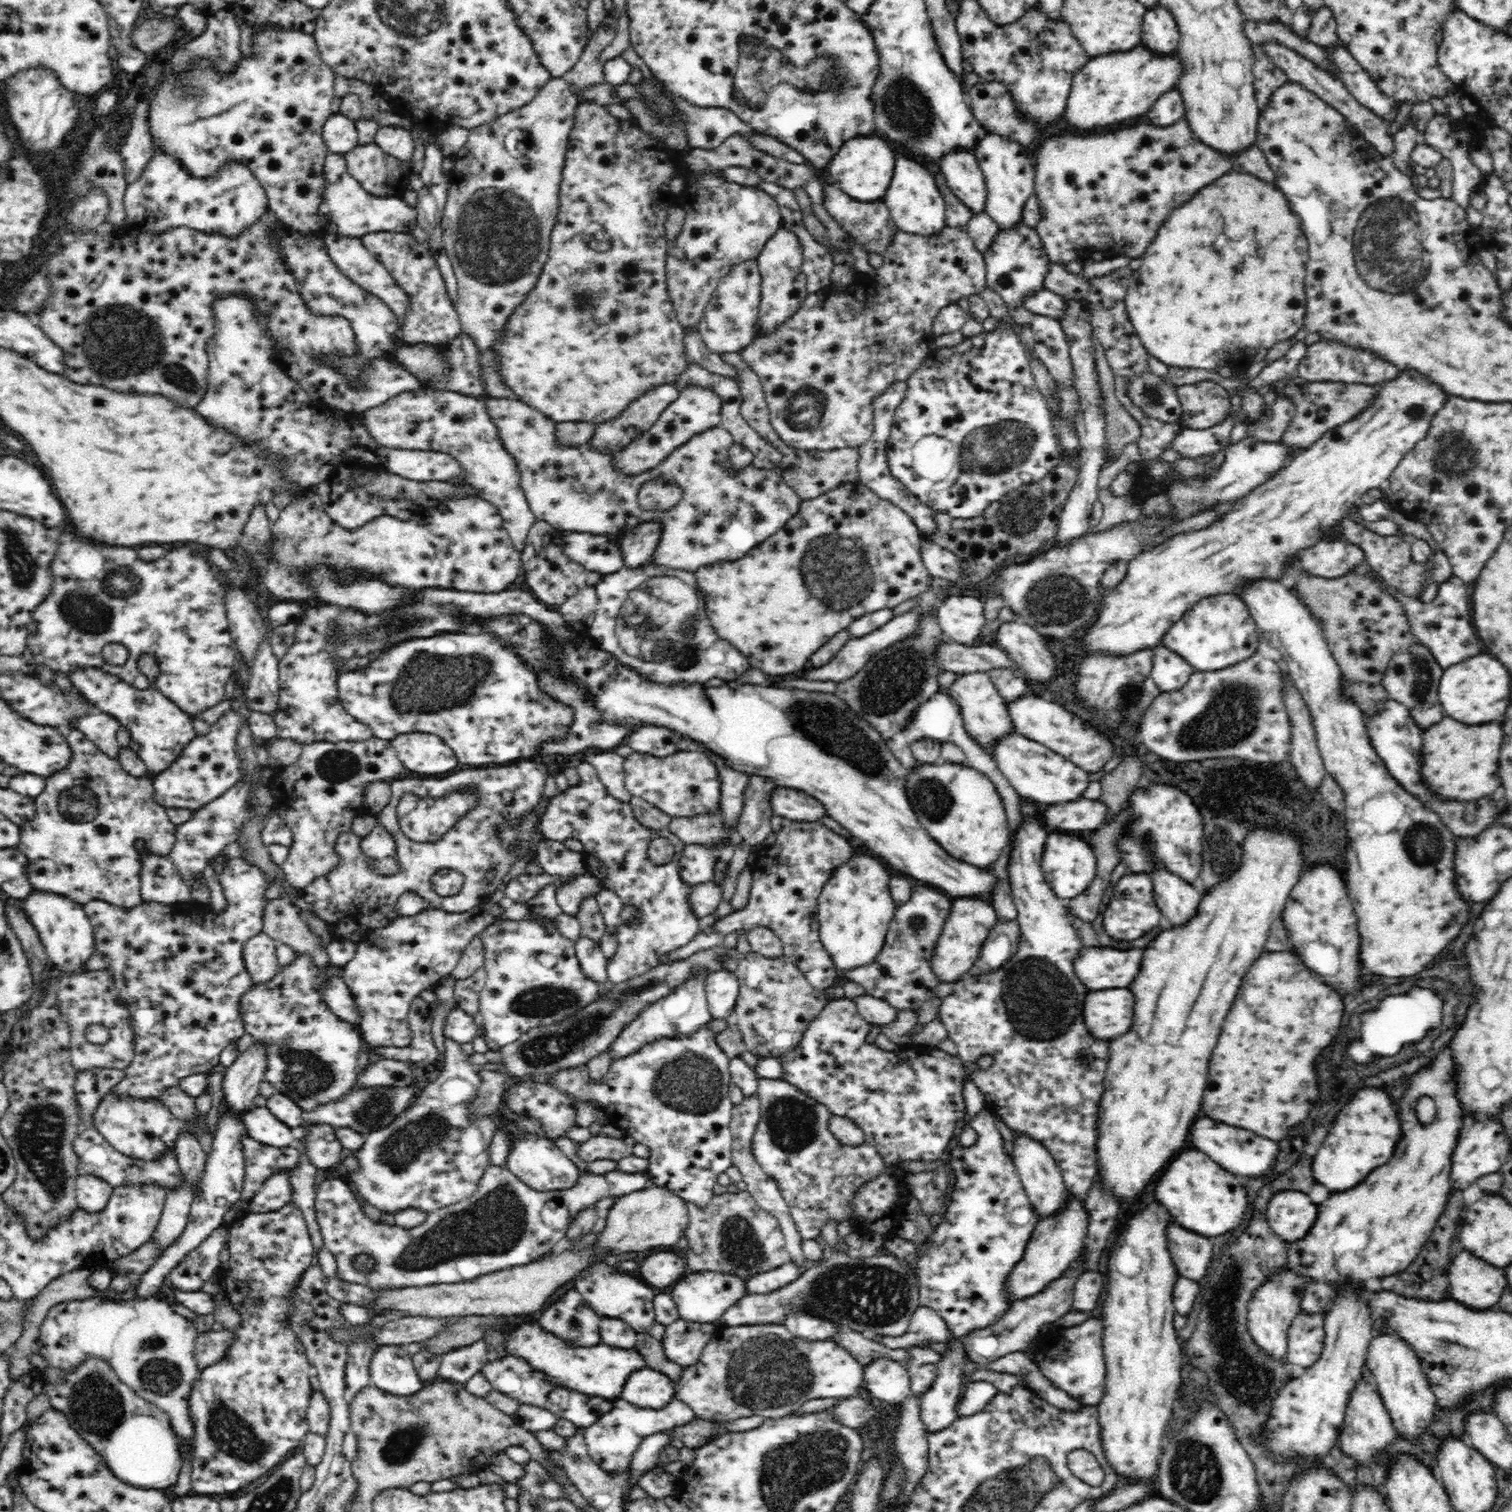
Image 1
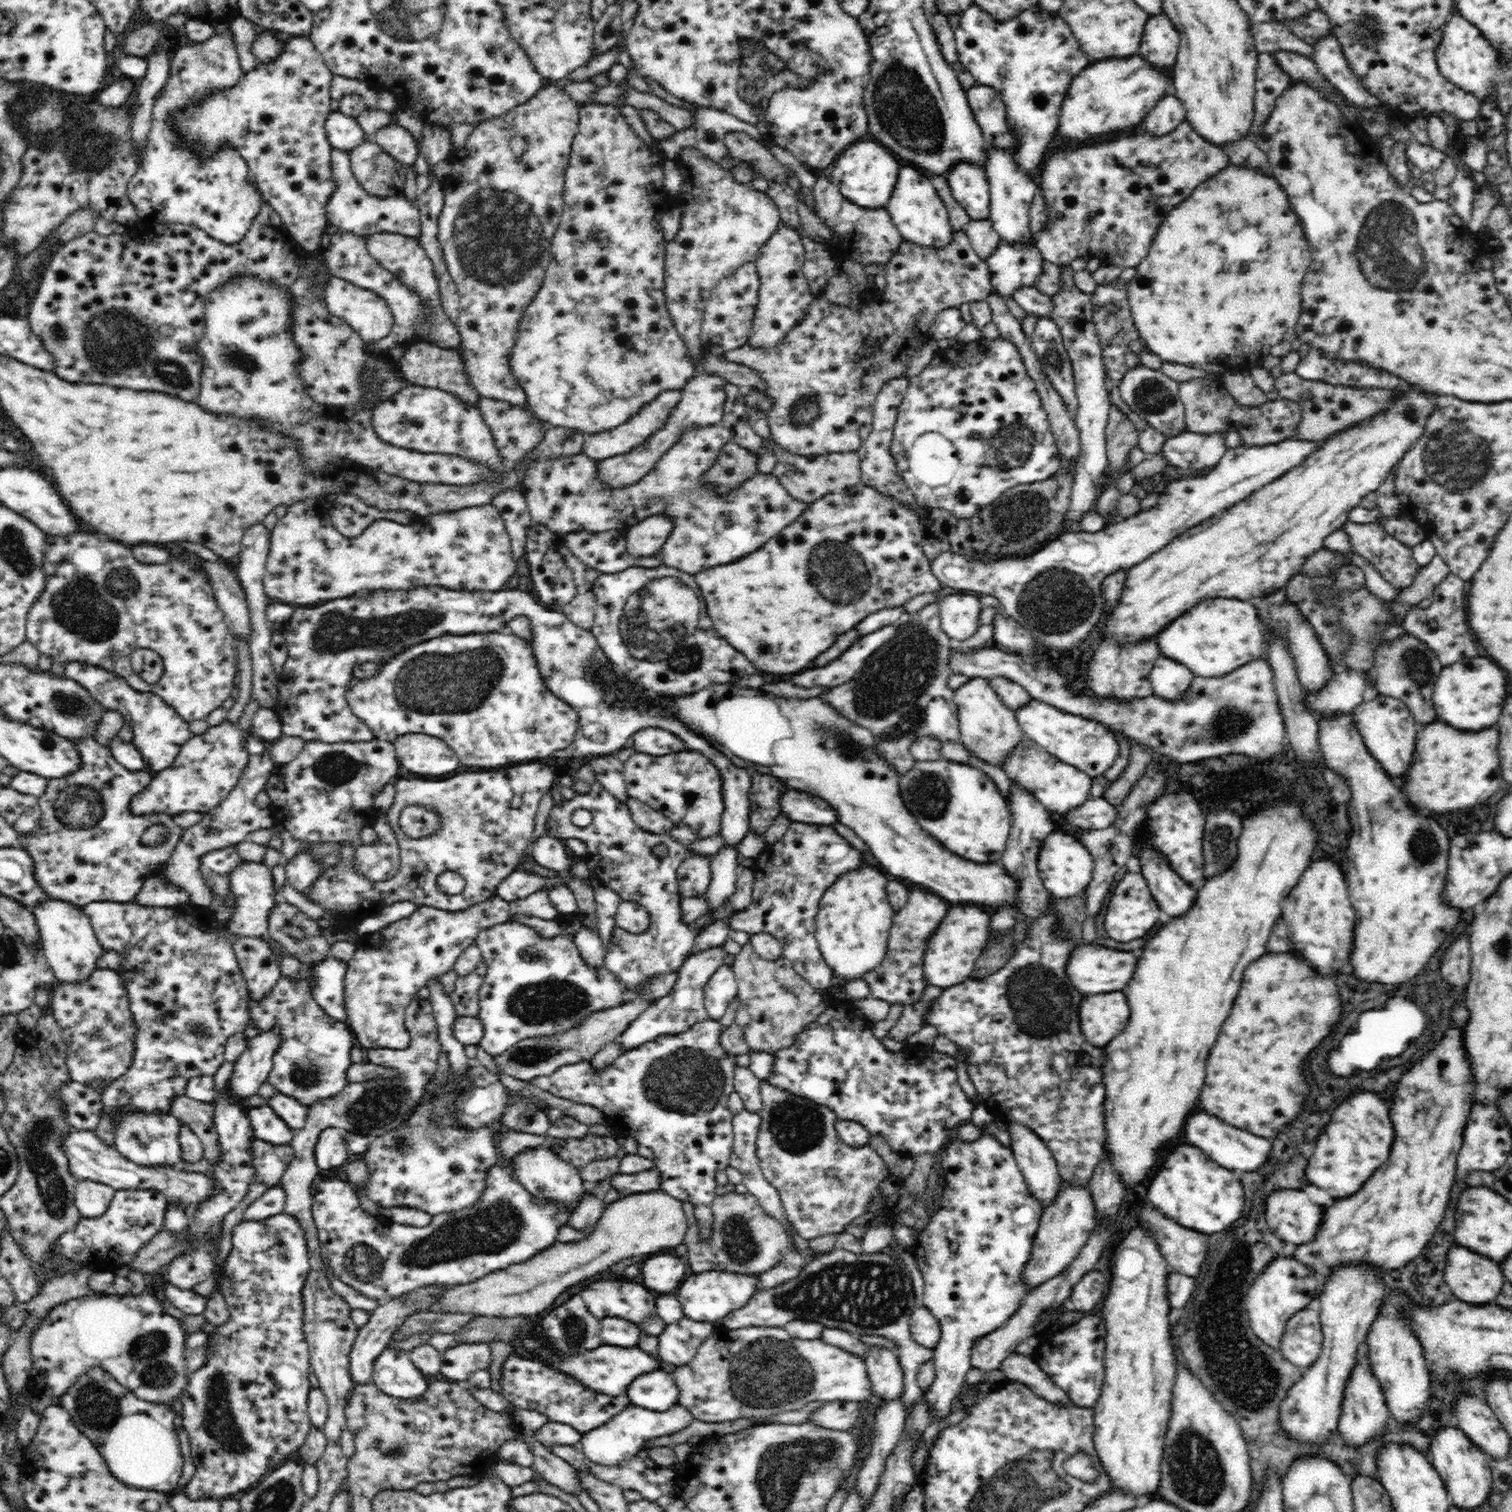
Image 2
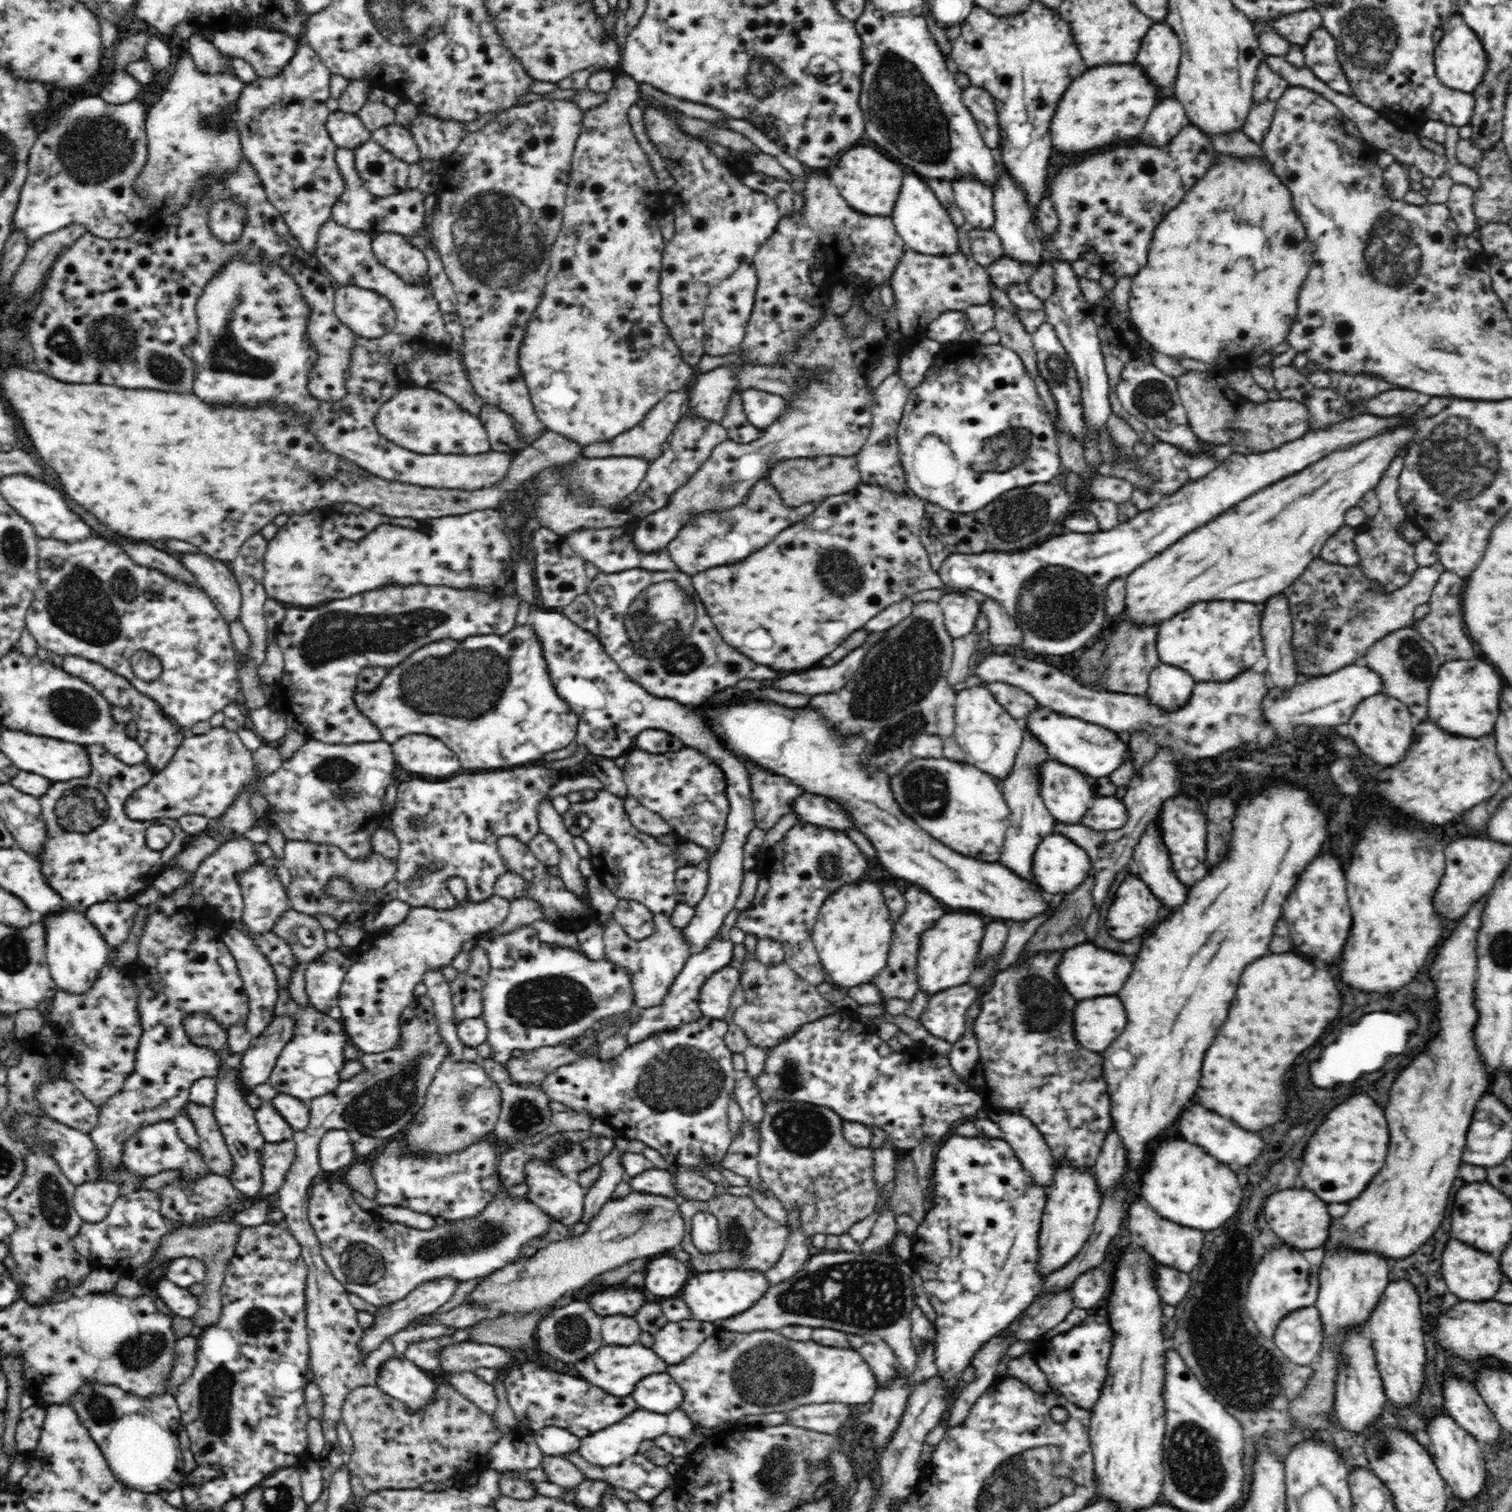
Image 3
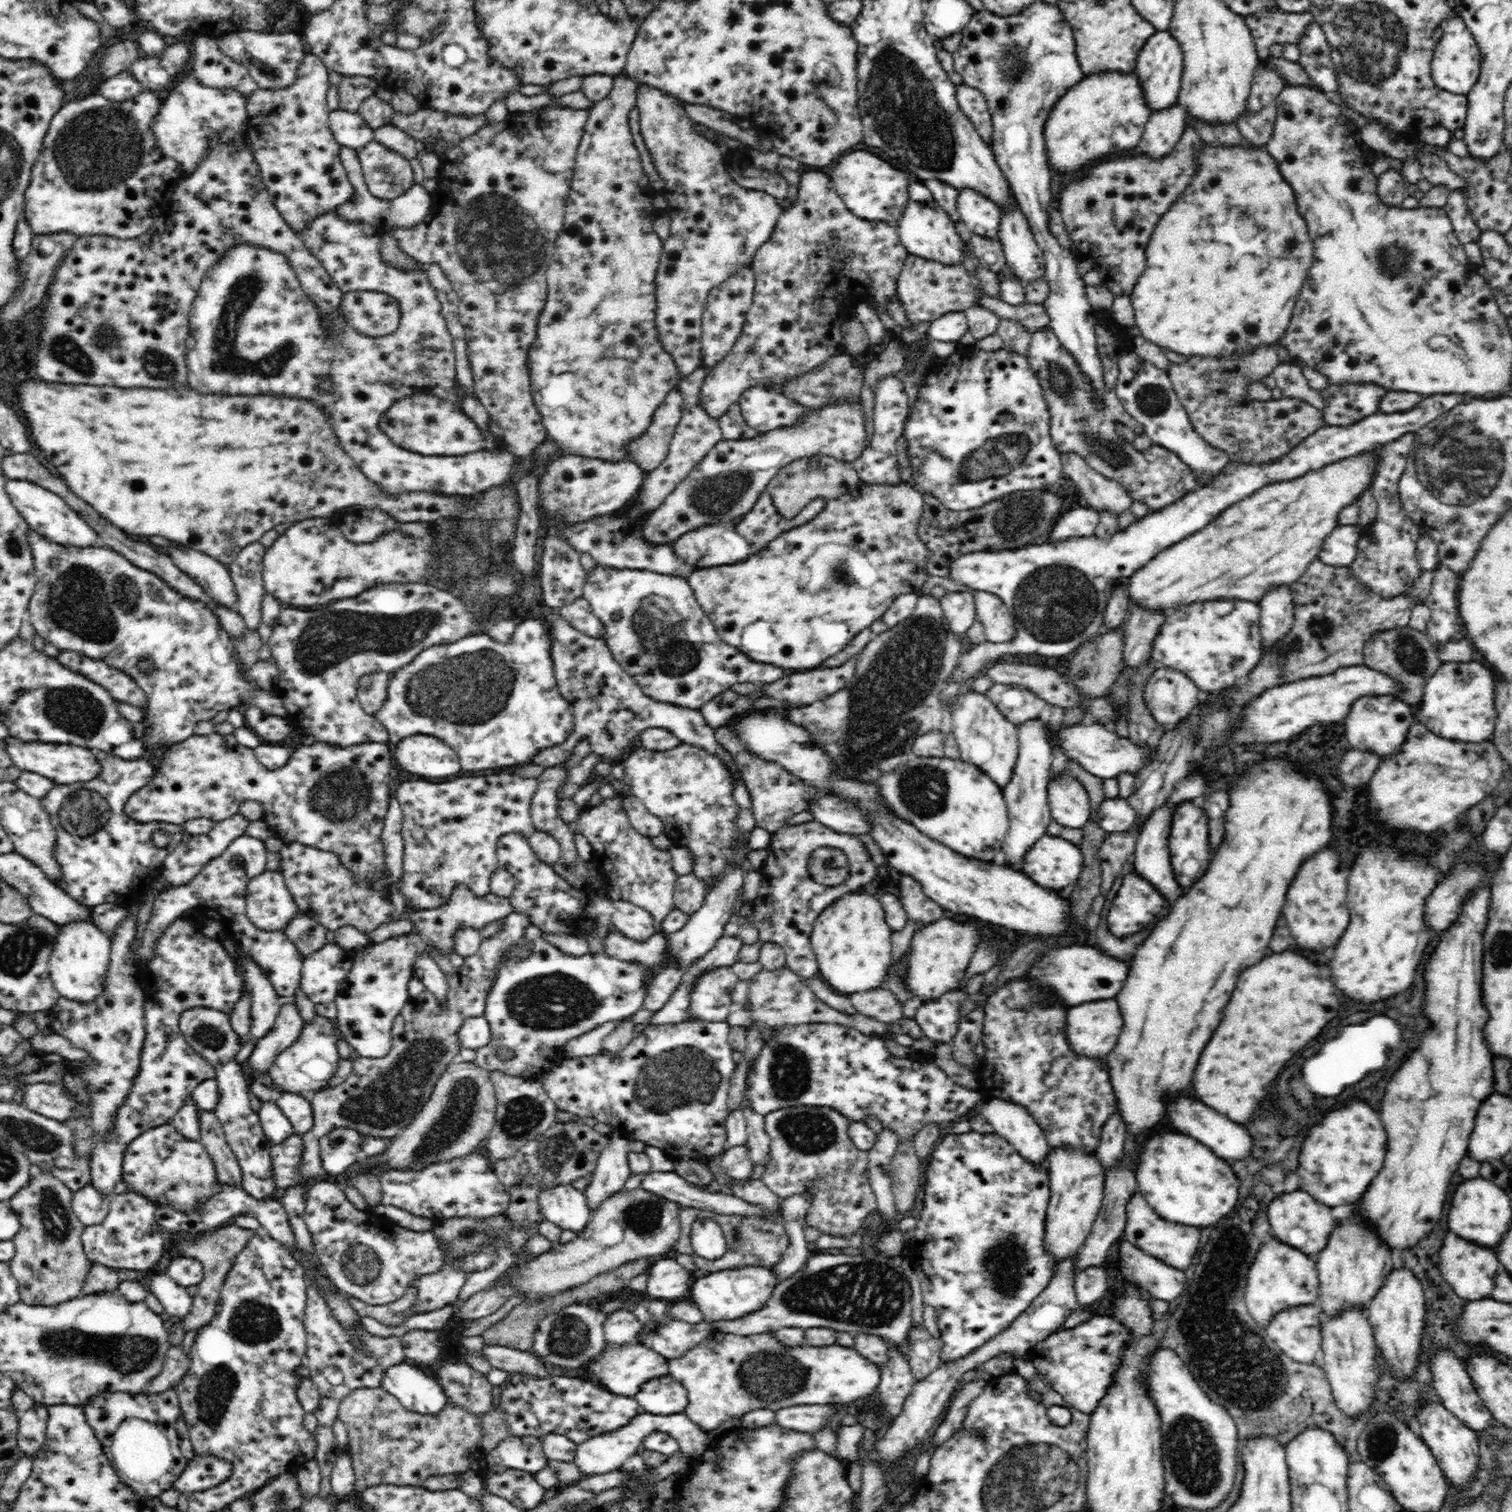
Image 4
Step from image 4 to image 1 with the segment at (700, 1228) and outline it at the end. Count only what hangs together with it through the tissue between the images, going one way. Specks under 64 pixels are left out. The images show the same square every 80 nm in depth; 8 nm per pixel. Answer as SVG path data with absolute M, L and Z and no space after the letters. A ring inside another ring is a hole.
M708 1022L706 1025L702 1025L700 1029L694 1030L694 1033L692 1034L686 1034L685 1036L676 1038L660 1038L657 1041L646 1044L641 1050L638 1050L638 1053L630 1054L628 1057L618 1058L612 1061L610 1070L598 1080L592 1079L588 1067L584 1065L560 1068L560 1070L554 1072L554 1074L534 1075L528 1079L540 1082L548 1081L548 1083L554 1085L558 1091L564 1091L564 1093L570 1095L570 1097L576 1097L577 1100L585 1103L595 1104L606 1116L608 1124L612 1124L612 1126L616 1126L618 1130L623 1131L623 1136L632 1136L637 1143L642 1143L649 1148L650 1156L647 1158L649 1164L646 1173L652 1178L653 1185L670 1189L672 1193L678 1194L678 1197L682 1197L682 1199L686 1200L688 1203L696 1203L696 1205L700 1207L700 1210L702 1210L705 1209L706 1205L709 1205L709 1202L714 1196L712 1189L717 1184L718 1176L733 1165L733 1162L731 1161L733 1136L729 1127L733 1105L730 1101L730 1096L728 1095L729 1086L732 1083L731 1072L729 1069L731 1058L718 1047L716 1035L717 1033L712 1030L711 1024Z

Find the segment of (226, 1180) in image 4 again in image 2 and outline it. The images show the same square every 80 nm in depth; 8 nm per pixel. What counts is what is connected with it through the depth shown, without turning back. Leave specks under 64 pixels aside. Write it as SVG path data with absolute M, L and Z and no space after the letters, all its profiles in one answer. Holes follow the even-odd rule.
M186 1095L175 1096L171 1114L179 1121L185 1122L196 1133L202 1143L204 1159L214 1167L216 1159L219 1158L221 1144L218 1133L214 1130L212 1102L192 1100Z

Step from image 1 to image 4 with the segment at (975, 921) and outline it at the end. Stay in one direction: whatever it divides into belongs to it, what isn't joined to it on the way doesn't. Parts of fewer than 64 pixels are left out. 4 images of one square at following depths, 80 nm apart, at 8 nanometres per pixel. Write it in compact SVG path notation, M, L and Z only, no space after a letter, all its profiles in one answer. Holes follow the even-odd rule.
M944 916L930 926L922 927L911 938L910 958L906 965L910 966L908 991L923 1002L929 1003L947 992L954 991L965 976L970 960L982 941L978 929L980 926L970 922L956 922L950 916Z

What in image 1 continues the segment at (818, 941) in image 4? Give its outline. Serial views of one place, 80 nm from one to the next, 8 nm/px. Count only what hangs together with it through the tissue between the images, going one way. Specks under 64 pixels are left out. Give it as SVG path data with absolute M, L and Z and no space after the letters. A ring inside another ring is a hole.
M858 854L835 868L818 897L818 936L838 972L845 973L873 962L882 950L896 906L888 890L888 870L870 856Z

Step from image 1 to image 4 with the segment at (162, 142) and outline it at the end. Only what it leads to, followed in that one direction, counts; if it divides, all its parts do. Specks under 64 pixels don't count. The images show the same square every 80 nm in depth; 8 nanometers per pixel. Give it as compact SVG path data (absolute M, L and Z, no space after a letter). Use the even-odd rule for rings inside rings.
M312 53L304 57L302 64L300 64L298 69L298 76L296 79L296 84L290 86L288 90L256 90L252 95L246 98L246 108L247 108L247 126L250 128L250 133L248 137L248 147L254 153L255 161L258 163L261 177L265 182L265 186L270 193L272 202L278 209L278 212L284 217L284 220L291 226L295 232L304 232L304 229L308 224L312 224L314 218L317 218L321 214L328 213L329 210L334 210L334 208L340 205L346 204L347 202L353 201L356 191L354 190L354 185L349 181L347 170L342 164L342 159L340 158L340 151L343 147L335 141L334 135L331 133L329 127L329 114L332 111L327 105L326 96L329 94L331 85L329 84L329 68L323 64L322 59L318 56L312 56Z

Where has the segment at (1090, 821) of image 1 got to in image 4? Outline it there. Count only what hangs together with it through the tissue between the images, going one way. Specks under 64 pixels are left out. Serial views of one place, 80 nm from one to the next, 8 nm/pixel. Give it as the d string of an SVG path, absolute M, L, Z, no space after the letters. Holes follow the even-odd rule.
M1119 797L1108 799L1100 804L1099 810L1095 812L1099 817L1099 825L1106 833L1124 833L1130 830L1137 819L1136 811L1127 800Z

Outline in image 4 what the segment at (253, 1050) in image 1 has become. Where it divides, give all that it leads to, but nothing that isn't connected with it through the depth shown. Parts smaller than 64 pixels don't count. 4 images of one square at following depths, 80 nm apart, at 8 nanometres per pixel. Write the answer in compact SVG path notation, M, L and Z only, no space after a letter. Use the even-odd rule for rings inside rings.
M289 998L282 1004L272 1030L258 1039L252 1056L245 1063L248 1076L253 1081L253 1074L266 1072L278 1054L290 1048L303 1029L304 1019L296 1006L296 998Z

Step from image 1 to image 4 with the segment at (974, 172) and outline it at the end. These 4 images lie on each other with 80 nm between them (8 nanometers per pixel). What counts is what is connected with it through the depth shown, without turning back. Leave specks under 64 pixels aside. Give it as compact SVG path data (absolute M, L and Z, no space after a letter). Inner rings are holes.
M970 188L959 191L957 207L960 219L974 234L988 239L999 238L999 223L1002 222L1002 209L980 192Z

